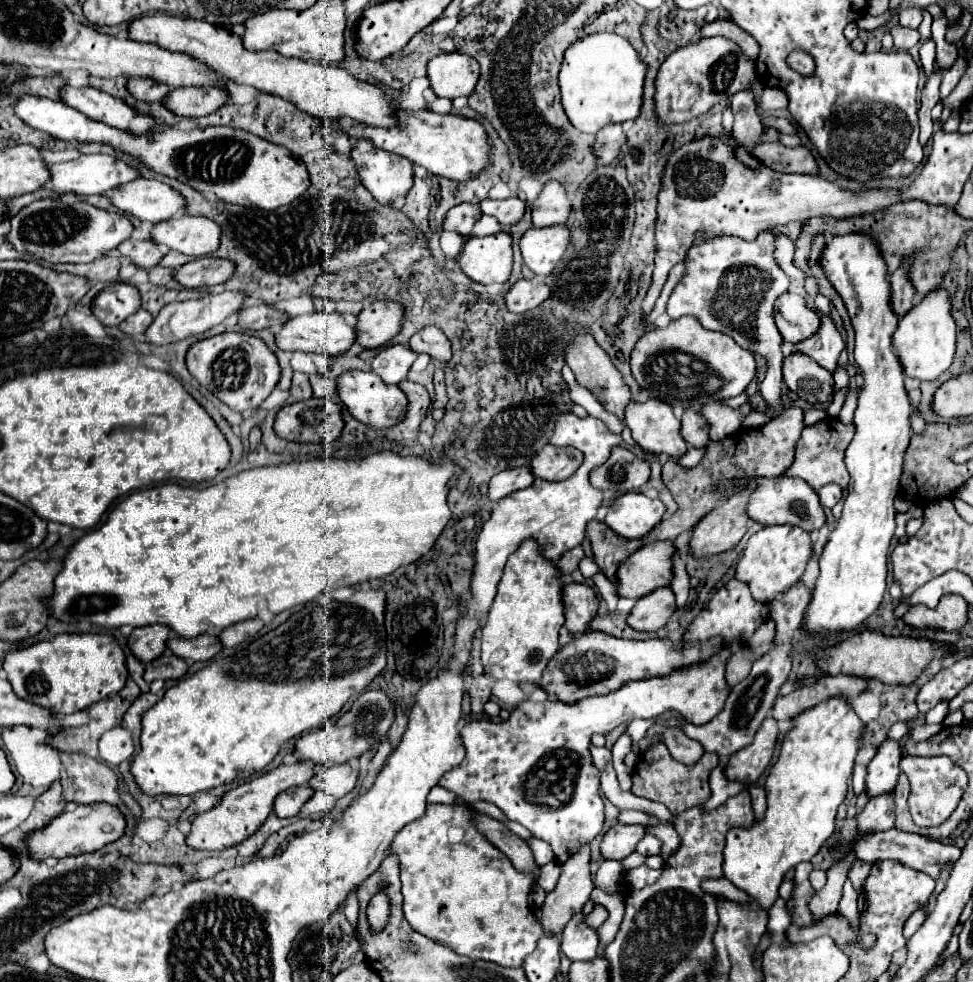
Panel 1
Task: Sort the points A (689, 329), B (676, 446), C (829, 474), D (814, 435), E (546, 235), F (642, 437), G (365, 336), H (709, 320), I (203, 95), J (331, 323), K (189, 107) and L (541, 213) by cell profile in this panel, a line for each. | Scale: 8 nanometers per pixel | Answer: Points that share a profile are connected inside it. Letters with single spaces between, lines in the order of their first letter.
A
B F
C D
E
G
H
I K
J
L

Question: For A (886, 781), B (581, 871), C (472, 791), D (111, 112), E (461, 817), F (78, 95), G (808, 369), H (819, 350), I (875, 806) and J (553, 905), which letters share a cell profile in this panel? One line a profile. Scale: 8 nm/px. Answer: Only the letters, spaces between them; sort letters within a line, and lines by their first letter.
A
B J
C
D F
E
G
H
I

